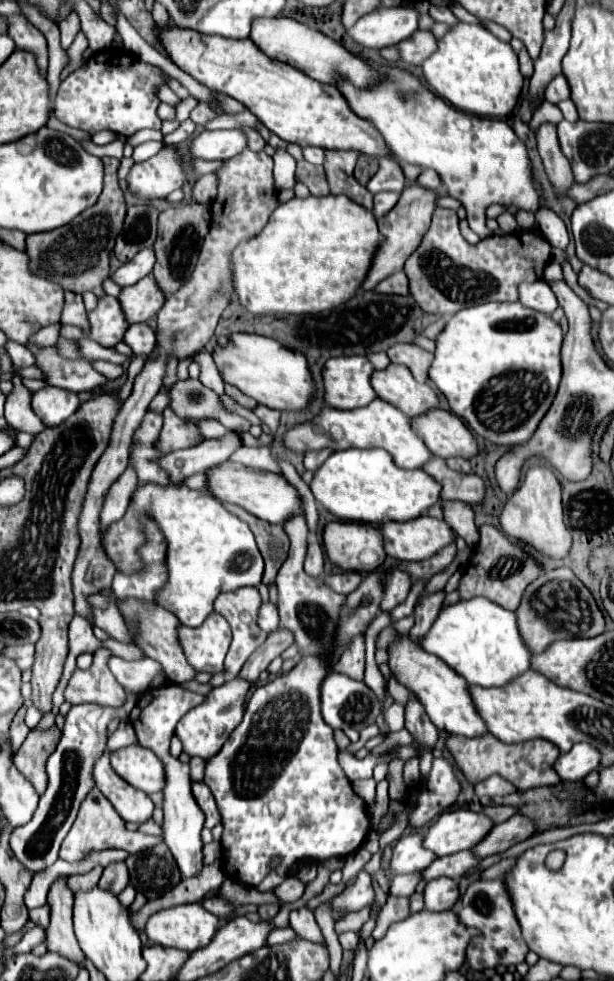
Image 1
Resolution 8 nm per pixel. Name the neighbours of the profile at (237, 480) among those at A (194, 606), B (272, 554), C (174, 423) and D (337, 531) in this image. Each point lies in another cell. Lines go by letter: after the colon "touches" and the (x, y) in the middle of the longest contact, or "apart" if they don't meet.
A: touches (217, 498)
B: touches (253, 513)
C: apart
D: apart

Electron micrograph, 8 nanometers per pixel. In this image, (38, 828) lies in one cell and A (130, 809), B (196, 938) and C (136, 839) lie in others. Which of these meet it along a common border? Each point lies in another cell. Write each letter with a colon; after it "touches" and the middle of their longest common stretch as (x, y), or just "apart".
A: touches (94, 766)
B: apart
C: touches (74, 820)

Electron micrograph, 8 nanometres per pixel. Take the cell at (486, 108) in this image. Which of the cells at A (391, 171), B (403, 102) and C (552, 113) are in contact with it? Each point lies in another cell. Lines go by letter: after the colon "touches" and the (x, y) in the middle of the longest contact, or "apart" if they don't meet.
A: apart
B: touches (457, 107)
C: apart

